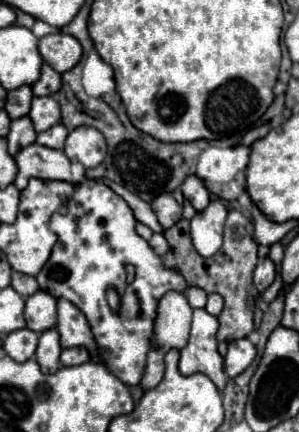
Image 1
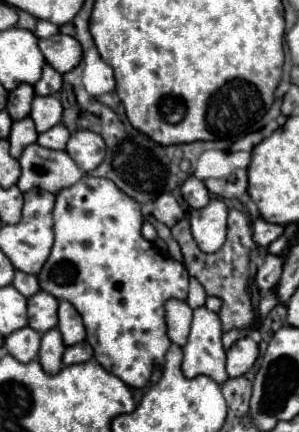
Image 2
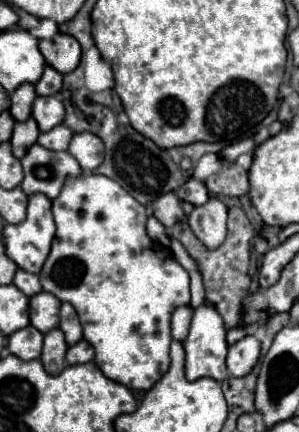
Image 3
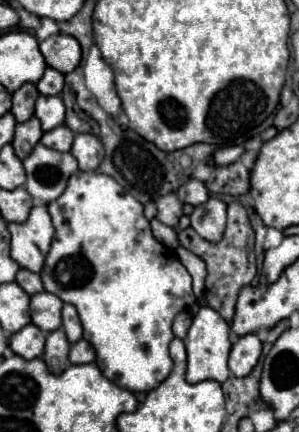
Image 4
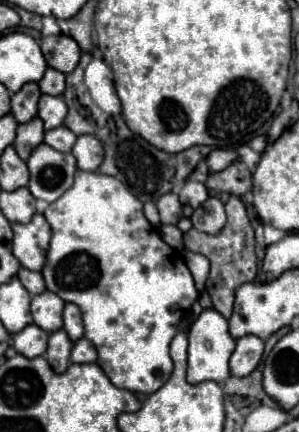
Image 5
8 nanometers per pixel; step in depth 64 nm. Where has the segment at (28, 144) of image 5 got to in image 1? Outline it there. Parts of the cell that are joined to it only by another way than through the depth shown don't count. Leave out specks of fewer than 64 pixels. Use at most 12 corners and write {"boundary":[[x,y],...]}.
{"boundary":[[28,116],[12,120],[8,152],[16,156],[36,140]]}

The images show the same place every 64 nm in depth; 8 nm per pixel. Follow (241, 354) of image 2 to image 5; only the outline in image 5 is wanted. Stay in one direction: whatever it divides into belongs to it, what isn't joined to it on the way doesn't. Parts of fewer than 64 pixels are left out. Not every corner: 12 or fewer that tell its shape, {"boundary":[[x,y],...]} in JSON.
{"boundary":[[242,336],[230,358],[234,376],[248,376],[262,360],[264,340]]}

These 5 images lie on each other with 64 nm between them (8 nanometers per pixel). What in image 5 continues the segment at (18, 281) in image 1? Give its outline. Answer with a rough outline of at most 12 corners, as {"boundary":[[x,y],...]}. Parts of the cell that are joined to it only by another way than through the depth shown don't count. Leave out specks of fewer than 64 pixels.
{"boundary":[[20,268],[22,286],[34,296],[46,290],[40,272]]}

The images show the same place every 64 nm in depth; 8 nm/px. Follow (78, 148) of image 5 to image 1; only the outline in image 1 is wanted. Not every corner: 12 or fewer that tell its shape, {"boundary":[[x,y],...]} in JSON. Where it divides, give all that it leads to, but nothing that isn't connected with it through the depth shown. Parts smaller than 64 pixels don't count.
{"boundary":[[80,126],[66,138],[70,162],[86,170],[106,156],[104,136]]}

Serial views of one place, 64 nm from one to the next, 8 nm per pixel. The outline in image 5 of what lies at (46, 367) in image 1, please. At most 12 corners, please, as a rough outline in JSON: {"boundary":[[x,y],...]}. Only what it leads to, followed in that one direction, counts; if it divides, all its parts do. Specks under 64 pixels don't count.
{"boundary":[[64,330],[50,334],[46,360],[62,374],[70,366],[72,342]]}

